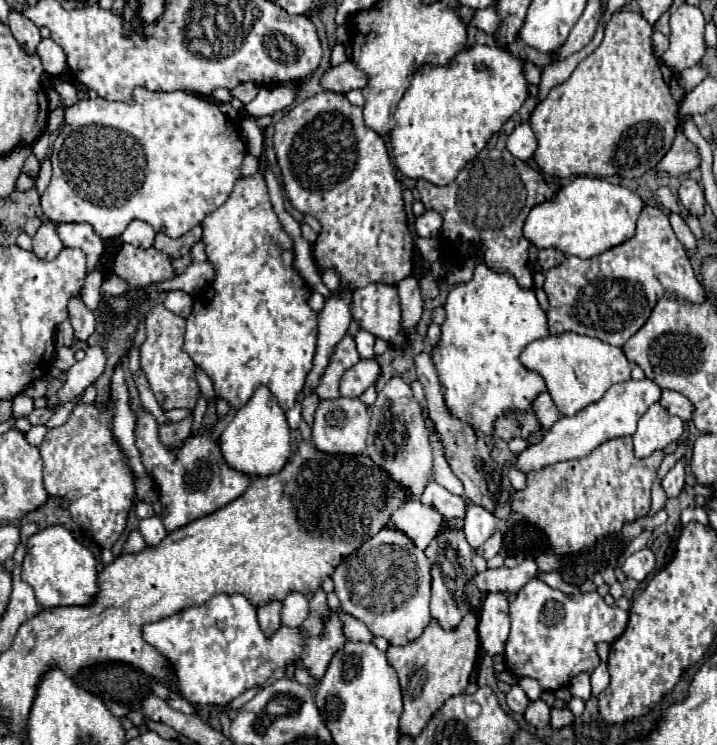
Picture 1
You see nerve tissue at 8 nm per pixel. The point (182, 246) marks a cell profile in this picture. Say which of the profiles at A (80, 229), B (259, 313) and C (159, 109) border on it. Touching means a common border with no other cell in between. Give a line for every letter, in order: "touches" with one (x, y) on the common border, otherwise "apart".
A: apart
B: touches (202, 231)
C: touches (178, 236)

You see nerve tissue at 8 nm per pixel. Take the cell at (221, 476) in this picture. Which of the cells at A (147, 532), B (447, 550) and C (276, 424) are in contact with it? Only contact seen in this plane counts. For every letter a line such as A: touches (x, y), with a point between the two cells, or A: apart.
A: touches (163, 525)
B: apart
C: touches (231, 465)

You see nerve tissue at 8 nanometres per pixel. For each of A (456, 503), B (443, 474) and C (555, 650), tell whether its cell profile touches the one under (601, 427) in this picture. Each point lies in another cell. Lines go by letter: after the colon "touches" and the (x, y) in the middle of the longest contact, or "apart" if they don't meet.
A: apart
B: apart
C: apart

